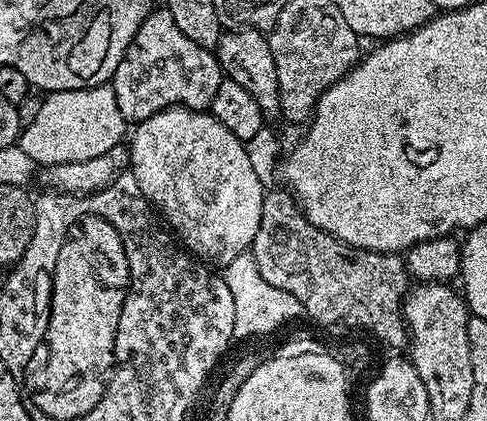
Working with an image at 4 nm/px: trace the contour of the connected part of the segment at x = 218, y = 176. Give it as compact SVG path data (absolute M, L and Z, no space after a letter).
M181 107L160 111L133 126L128 137L128 152L140 191L161 214L177 240L197 260L211 266L225 267L236 259L236 255L249 250L260 227L264 182L258 178L256 171L252 171L252 159L248 159L244 142L236 139L236 135L232 135L224 123L215 119L213 113Z

